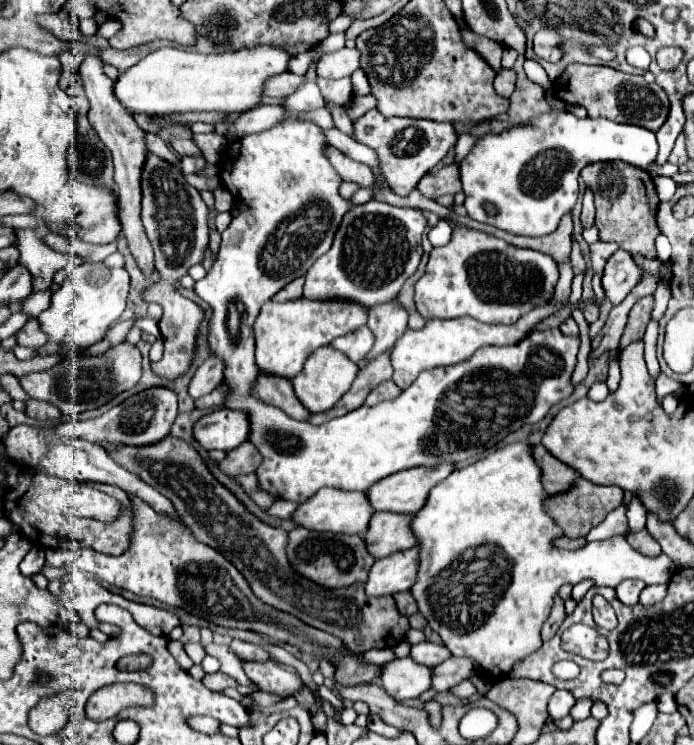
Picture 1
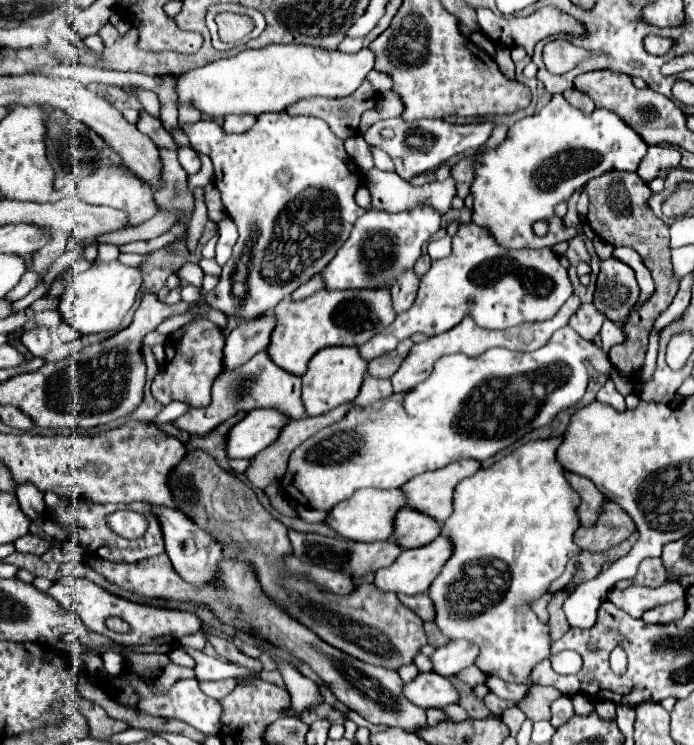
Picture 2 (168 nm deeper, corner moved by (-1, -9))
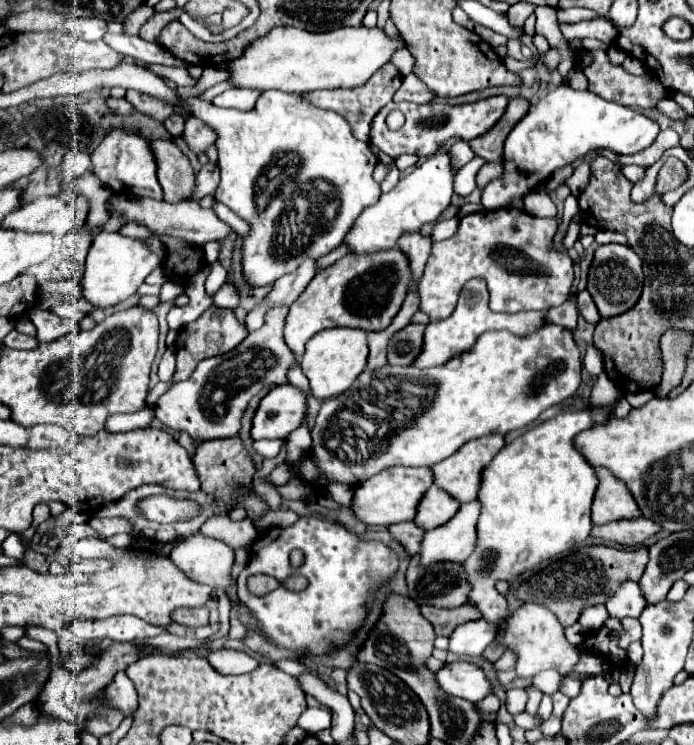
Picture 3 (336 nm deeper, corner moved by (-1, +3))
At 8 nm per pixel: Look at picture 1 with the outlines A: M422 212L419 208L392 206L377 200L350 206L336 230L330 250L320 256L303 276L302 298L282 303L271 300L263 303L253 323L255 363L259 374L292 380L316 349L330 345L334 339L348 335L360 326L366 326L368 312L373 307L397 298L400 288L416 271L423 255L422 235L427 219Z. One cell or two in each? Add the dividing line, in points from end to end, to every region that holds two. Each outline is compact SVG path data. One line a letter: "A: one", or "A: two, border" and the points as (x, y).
A: two, border (302, 298), (346, 299), (358, 303), (367, 312)

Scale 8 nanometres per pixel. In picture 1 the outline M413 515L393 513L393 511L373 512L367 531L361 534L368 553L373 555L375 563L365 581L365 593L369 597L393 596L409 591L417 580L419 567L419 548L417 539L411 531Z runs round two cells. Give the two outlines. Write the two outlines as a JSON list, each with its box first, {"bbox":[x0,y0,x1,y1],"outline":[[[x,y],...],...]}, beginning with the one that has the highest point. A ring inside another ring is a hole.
[{"bbox":[361,511,417,560],"outline":[[[393,511],[373,512],[367,531],[361,534],[368,553],[378,560],[417,546],[411,531],[412,517]]]},{"bbox":[365,546,419,597],"outline":[[[417,546],[375,560],[365,581],[366,595],[383,597],[409,591],[417,580],[418,567],[419,548]]]}]

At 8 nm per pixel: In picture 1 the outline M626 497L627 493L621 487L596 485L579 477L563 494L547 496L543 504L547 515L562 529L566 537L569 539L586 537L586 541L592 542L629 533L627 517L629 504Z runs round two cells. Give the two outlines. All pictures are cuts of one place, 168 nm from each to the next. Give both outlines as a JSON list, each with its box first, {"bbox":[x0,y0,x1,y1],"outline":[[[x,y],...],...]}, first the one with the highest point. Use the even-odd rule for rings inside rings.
[{"bbox":[543,477,627,539],"outline":[[[579,477],[563,494],[547,496],[543,504],[547,515],[562,529],[563,534],[569,539],[575,539],[586,537],[587,533],[593,527],[600,525],[610,512],[615,511],[616,507],[620,506],[626,497],[627,493],[621,487],[596,485],[596,483]]]},{"bbox":[586,499,628,541],"outline":[[[624,499],[620,506],[616,507],[615,511],[610,512],[600,525],[593,527],[593,529],[587,533],[586,541],[602,541],[613,537],[613,535],[625,536],[625,534],[628,534],[628,506],[628,499]]]}]

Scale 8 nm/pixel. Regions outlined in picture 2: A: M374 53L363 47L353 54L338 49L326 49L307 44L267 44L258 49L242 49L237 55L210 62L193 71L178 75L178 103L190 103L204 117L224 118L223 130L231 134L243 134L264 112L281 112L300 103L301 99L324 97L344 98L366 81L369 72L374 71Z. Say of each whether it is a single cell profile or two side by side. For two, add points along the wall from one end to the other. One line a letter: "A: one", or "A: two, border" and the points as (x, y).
A: two, border (256, 116), (251, 113), (228, 113), (223, 117)

